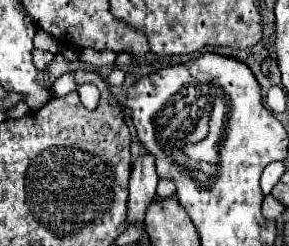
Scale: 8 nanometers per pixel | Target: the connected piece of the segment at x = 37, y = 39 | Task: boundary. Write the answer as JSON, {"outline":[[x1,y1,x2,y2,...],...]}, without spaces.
{"outline":[[37,29,35,37,33,37,33,45,37,49,43,49,43,51,51,51,51,53,59,53,59,41,49,35,49,33,43,33,41,29]]}

